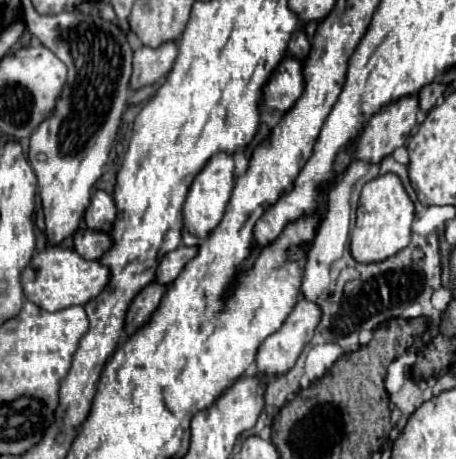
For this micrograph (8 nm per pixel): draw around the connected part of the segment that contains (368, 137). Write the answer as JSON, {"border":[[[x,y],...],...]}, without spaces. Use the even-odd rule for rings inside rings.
{"border":[[[402,97],[394,105],[376,113],[360,135],[354,159],[364,163],[380,163],[386,155],[392,155],[394,149],[406,143],[412,127],[416,125],[418,99]]]}

